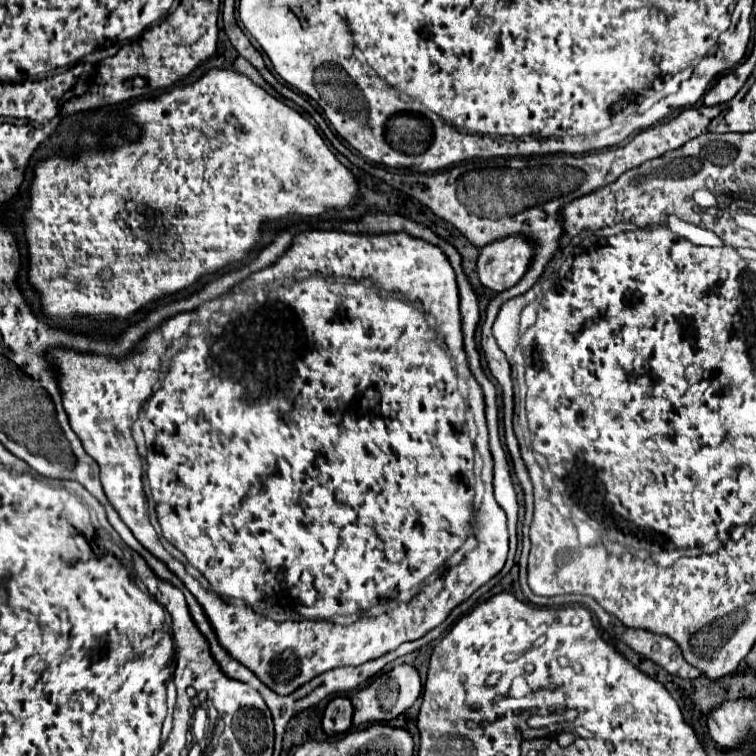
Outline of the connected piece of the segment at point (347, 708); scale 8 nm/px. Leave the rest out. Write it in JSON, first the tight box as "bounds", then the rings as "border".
{"bounds":[322,696,354,734],"border":[[[344,696],[332,698],[324,710],[324,720],[322,720],[324,732],[326,734],[346,732],[352,726],[352,714],[354,714],[354,708],[348,698]]]}

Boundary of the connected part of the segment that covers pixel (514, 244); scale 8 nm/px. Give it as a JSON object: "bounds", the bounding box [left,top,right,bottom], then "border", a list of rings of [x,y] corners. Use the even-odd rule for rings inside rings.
{"bounds":[478,236,530,292],"border":[[[522,236],[496,240],[482,248],[478,258],[478,276],[484,286],[502,292],[516,284],[530,264],[530,244]]]}

